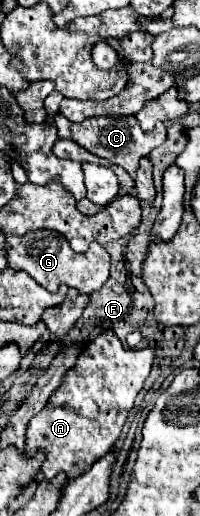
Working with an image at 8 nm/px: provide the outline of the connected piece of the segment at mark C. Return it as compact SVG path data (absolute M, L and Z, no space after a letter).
M62 114L54 116L56 128L58 128L58 138L68 138L78 142L82 148L90 150L92 154L110 160L116 166L122 166L126 172L134 174L138 170L138 160L142 156L148 156L156 146L160 146L166 140L166 128L164 124L156 124L154 130L144 132L140 124L136 122L134 116L120 116L120 118L88 118L86 122L70 122Z

